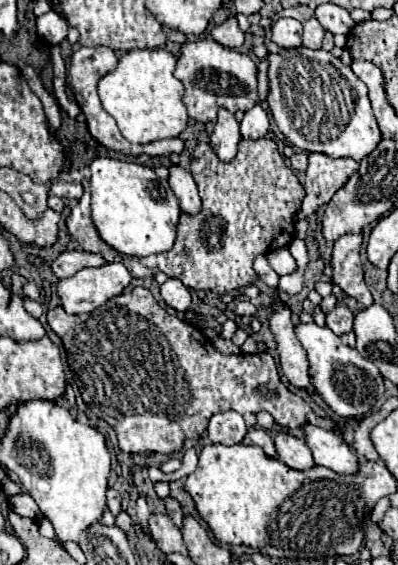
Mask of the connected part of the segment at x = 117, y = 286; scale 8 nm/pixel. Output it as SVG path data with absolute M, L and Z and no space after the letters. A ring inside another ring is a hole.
M104 263L102 267L88 267L58 283L62 307L70 315L92 313L108 299L124 291L132 275L122 263Z

